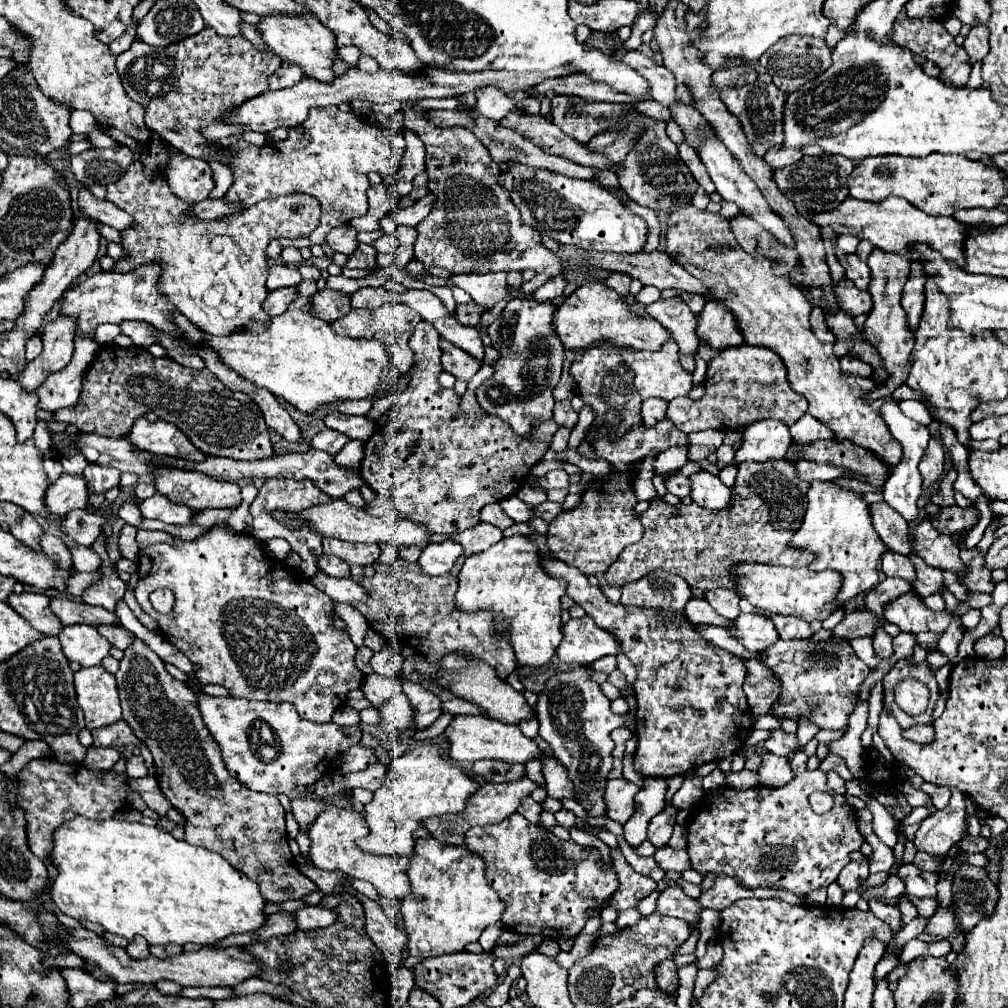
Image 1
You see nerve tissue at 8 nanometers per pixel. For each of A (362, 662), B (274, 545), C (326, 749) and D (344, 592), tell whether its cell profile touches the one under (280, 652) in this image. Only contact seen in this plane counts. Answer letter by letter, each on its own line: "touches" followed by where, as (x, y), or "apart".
A: touches (355, 664)
B: touches (272, 555)
C: touches (281, 702)
D: touches (320, 590)

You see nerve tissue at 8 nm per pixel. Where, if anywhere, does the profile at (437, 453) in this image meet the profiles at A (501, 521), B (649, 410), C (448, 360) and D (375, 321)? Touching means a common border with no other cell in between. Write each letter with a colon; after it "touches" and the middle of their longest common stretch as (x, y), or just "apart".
A: touches (484, 507)
B: apart
C: touches (441, 354)
D: touches (409, 344)

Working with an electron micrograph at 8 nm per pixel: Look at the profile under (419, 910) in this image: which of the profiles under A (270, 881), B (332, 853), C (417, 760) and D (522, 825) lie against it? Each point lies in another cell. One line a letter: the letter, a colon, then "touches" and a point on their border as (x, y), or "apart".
A: apart
B: touches (408, 880)
C: touches (413, 849)
D: touches (487, 880)

